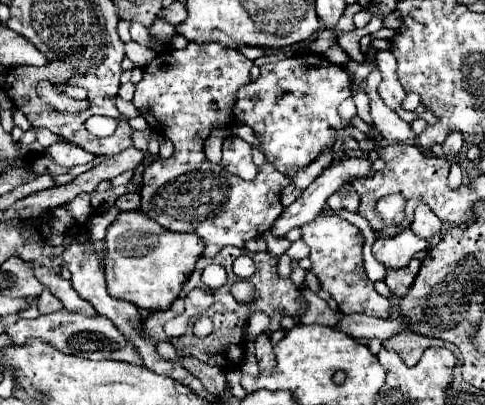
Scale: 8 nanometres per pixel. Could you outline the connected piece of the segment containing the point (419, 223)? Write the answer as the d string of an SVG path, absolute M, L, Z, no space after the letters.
M419 202L417 208L415 208L415 212L413 212L411 230L413 230L417 236L429 240L431 236L439 234L439 230L441 230L441 220L427 208L427 204Z

